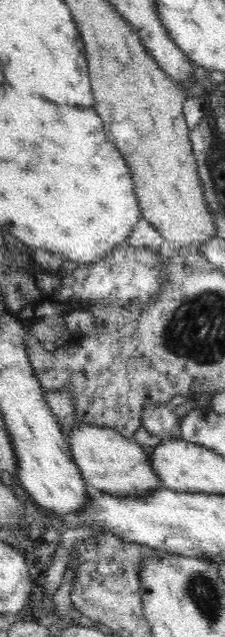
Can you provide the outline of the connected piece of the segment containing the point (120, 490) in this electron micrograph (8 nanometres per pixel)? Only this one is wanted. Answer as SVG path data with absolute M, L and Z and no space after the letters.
M76 423L66 437L74 462L87 486L94 486L112 496L146 496L163 486L153 471L150 455L117 430L96 424Z

